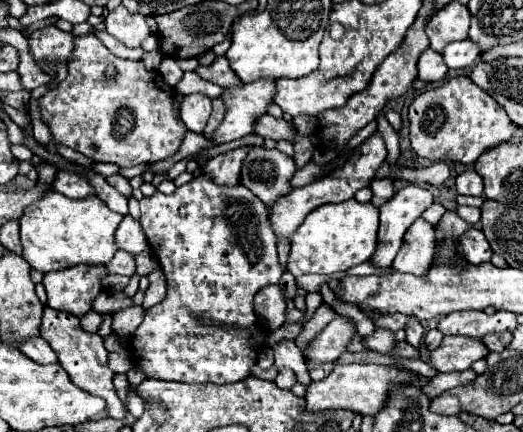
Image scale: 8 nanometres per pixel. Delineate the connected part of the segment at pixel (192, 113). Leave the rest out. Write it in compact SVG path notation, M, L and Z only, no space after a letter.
M188 94L182 98L180 116L182 116L182 122L186 124L188 130L200 134L208 122L208 118L210 118L210 112L212 112L212 102L208 96Z

